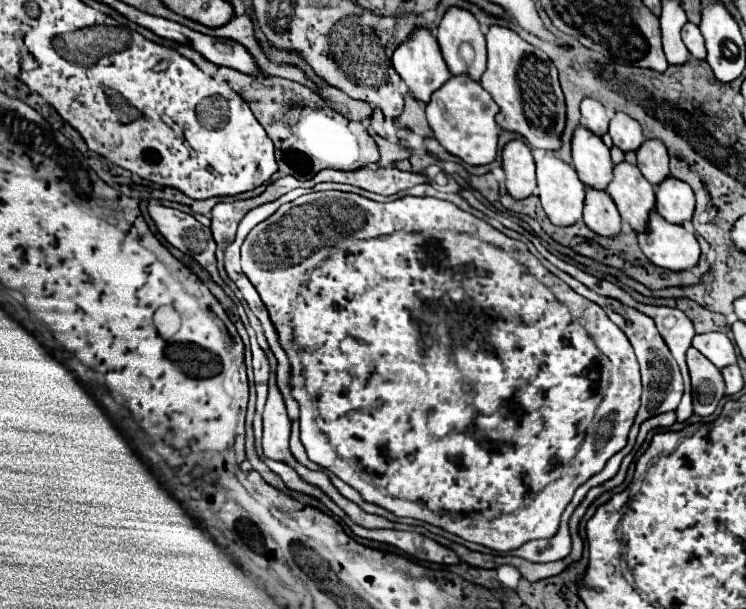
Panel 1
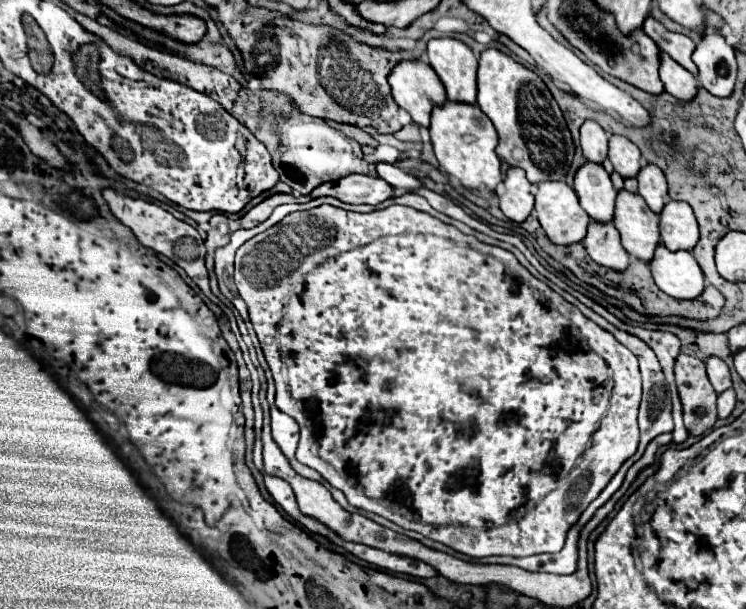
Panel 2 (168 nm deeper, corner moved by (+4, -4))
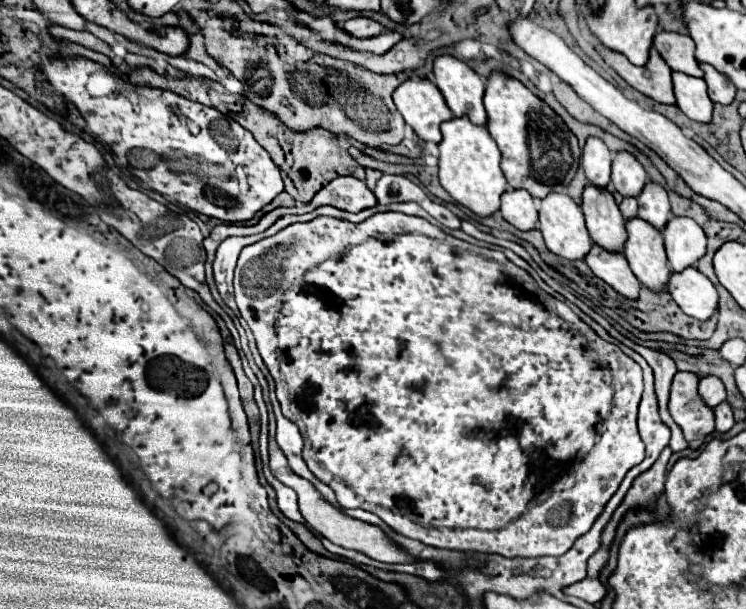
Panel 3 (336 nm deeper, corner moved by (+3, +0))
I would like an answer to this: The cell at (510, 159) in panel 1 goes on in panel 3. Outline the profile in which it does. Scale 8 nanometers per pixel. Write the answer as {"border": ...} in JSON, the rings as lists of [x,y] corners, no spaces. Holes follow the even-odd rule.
{"border":[[[506,191],[502,195],[500,213],[510,225],[514,225],[520,231],[530,231],[538,225],[538,211],[528,191]]]}

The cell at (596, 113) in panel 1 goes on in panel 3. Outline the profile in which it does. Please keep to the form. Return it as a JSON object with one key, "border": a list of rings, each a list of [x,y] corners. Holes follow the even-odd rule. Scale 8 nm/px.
{"border":[[[590,137],[582,151],[582,167],[586,173],[588,185],[606,189],[610,183],[608,179],[610,163],[612,163],[612,153],[608,151],[608,147],[600,139]]]}

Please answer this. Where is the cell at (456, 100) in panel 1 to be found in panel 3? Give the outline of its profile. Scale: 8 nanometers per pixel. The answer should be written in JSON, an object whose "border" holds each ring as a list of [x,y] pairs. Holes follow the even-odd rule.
{"border":[[[454,117],[442,123],[440,141],[440,185],[450,193],[450,197],[470,209],[478,217],[490,217],[500,209],[500,197],[510,187],[500,169],[500,151],[492,141],[486,127],[470,123],[468,117]]]}

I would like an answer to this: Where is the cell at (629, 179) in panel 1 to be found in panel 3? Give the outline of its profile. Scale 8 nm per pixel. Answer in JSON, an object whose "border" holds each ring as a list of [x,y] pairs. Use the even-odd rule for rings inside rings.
{"border":[[[642,219],[626,221],[628,241],[624,249],[624,257],[642,287],[652,293],[662,293],[668,287],[668,279],[672,277],[672,269],[668,267],[668,259],[664,253],[662,233],[656,231]]]}

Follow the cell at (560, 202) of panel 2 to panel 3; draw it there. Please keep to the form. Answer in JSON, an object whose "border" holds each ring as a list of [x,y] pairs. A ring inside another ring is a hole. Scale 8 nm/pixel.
{"border":[[[552,193],[540,201],[540,231],[546,247],[566,259],[578,261],[588,255],[592,241],[580,207],[562,193]]]}

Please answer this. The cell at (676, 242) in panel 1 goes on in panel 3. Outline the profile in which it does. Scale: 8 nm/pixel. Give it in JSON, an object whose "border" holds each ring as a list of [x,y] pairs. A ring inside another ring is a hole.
{"border":[[[688,267],[682,273],[674,273],[670,277],[668,291],[680,309],[698,321],[708,321],[718,309],[716,287],[694,267]]]}

